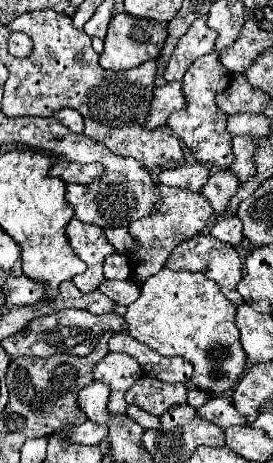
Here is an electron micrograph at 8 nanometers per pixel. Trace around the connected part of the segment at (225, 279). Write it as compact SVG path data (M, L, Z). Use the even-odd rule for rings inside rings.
M197 234L195 238L187 240L187 242L181 242L173 254L167 258L165 262L167 268L171 270L193 270L193 272L201 272L205 274L207 278L215 280L221 288L221 292L235 304L243 304L243 298L241 294L237 292L237 282L241 280L241 260L239 260L239 254L235 252L235 248L231 244L225 244L225 242L219 242L217 238L211 238L209 234Z

